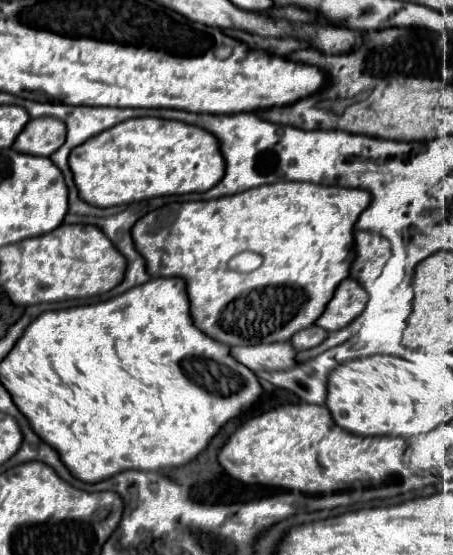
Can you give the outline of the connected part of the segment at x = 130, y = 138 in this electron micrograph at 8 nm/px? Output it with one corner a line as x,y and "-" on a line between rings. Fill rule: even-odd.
132,118
120,122
114,128
104,130
100,136
86,140
84,144
80,144
80,148
74,148
68,162
74,172
74,182
78,186
80,198
100,208
150,200
156,196
206,192
214,188
224,176
224,156
220,152
216,136
192,124
162,118

